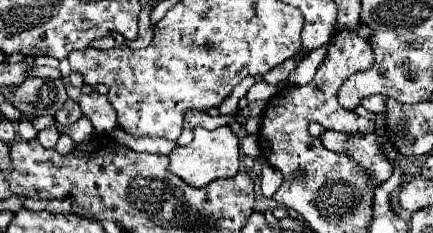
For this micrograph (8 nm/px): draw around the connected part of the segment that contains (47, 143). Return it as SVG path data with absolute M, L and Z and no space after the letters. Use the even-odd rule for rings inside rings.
M46 127L44 131L40 131L40 133L38 133L38 141L40 141L46 149L52 149L52 147L56 145L58 137L60 137L60 133L58 133L58 129L56 129L56 127Z

